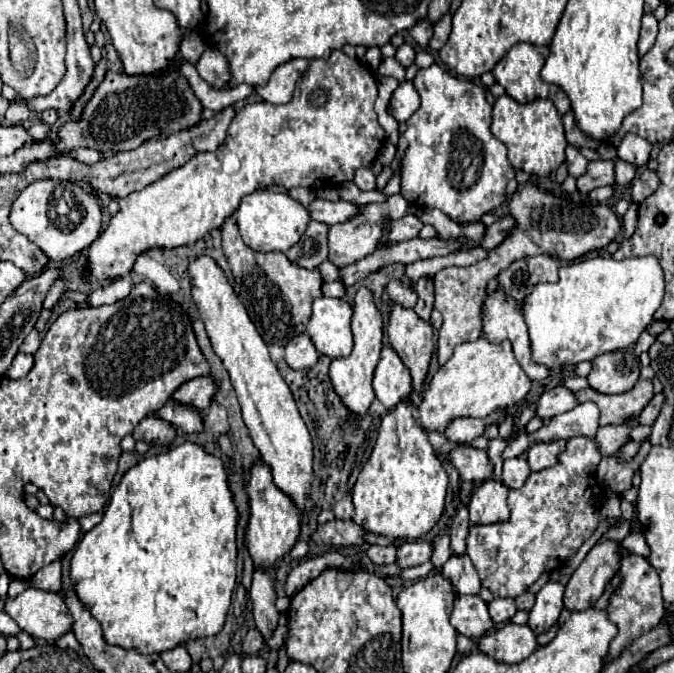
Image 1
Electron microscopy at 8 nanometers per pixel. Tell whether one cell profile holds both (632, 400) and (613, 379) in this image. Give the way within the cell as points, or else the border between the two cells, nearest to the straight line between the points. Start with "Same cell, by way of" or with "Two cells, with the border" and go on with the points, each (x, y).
Two cells, with the border (589, 386), (599, 393), (614, 395), (630, 391), (640, 379)

